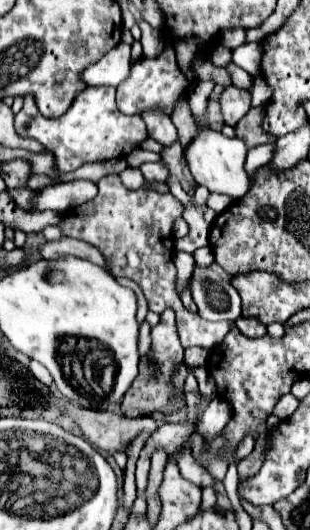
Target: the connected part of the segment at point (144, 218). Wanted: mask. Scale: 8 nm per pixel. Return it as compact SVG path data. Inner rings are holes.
M107 174L99 182L99 194L65 214L59 222L59 230L65 236L79 238L83 242L93 244L99 248L107 262L107 270L115 278L131 278L137 282L147 298L147 306L151 312L161 314L165 308L173 308L177 314L177 330L181 344L187 346L201 346L201 348L215 348L227 334L229 322L209 322L203 320L199 314L187 312L181 304L181 298L175 292L175 266L173 266L173 252L175 252L175 238L173 238L173 222L181 218L183 204L171 194L159 194L155 190L127 190L117 174Z

